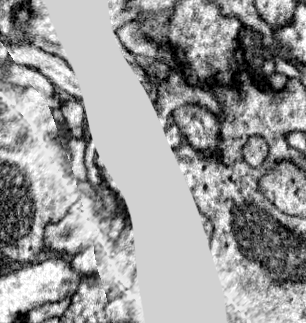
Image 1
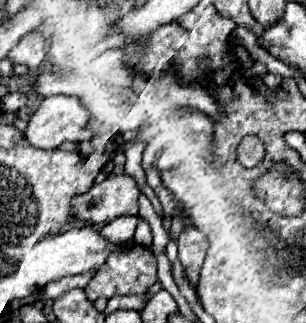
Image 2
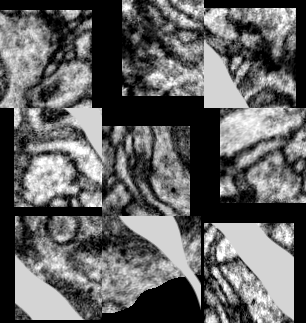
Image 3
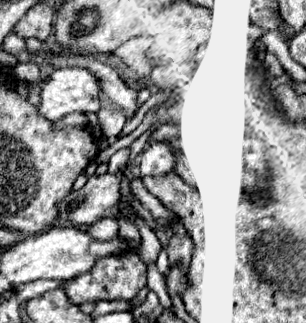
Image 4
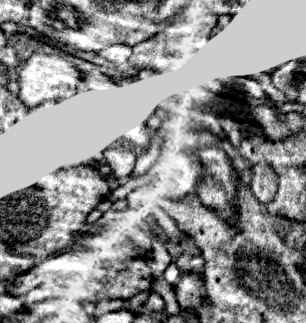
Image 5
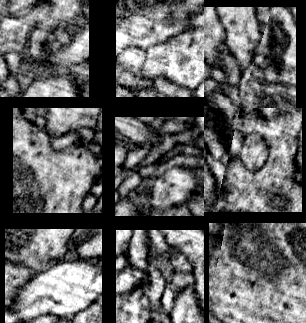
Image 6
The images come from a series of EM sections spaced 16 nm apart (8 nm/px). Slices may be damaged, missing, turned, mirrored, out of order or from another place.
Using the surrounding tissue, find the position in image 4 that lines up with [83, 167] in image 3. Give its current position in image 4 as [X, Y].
[104, 87]

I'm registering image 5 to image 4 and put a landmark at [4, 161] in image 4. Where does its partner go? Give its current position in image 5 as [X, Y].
[16, 199]

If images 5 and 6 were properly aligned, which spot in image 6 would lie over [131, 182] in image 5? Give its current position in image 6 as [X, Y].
[123, 173]

